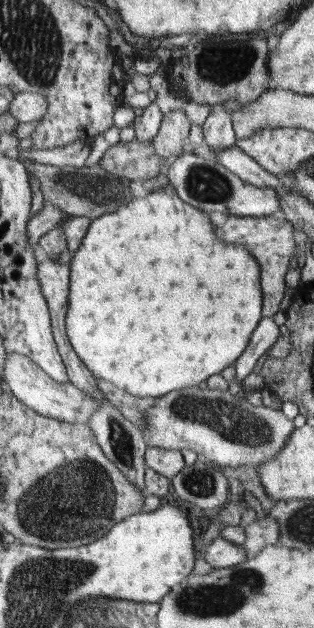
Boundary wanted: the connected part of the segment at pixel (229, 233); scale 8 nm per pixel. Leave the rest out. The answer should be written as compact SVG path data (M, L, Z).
M281 215L264 217L227 216L219 219L214 226L214 233L224 243L234 243L250 251L250 255L260 265L260 287L262 287L262 318L273 317L280 310L286 287L285 275L289 262L297 253L297 245L293 234L294 225Z

